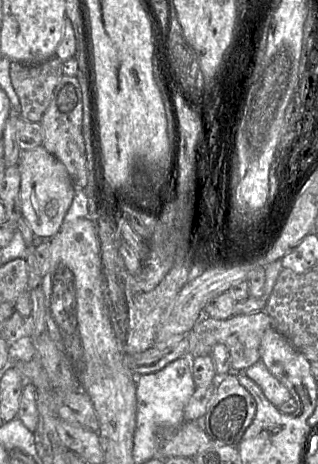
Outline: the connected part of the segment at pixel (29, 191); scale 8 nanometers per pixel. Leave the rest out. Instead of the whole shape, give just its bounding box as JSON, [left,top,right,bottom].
[19,145,75,239]

